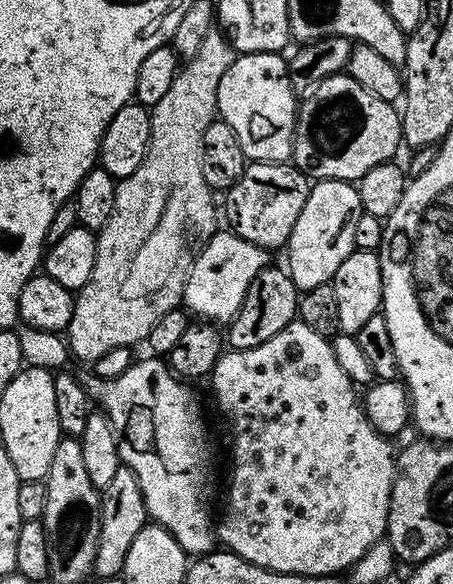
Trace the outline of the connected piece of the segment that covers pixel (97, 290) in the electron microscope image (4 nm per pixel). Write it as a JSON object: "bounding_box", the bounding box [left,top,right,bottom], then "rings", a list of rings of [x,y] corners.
{"bounding_box":[66,30,237,362],"rings":[[[213,30],[208,32],[206,38],[202,38],[202,46],[198,46],[198,50],[193,56],[187,57],[186,63],[177,72],[168,93],[150,110],[152,121],[150,122],[150,142],[146,150],[146,158],[142,158],[142,166],[138,166],[138,170],[134,170],[134,174],[116,181],[114,210],[110,210],[110,218],[106,218],[106,226],[102,226],[97,235],[94,271],[90,274],[90,282],[86,282],[86,286],[79,288],[72,302],[72,317],[66,329],[66,341],[68,351],[75,359],[77,356],[80,360],[94,362],[98,358],[102,358],[102,354],[110,354],[110,350],[132,348],[136,346],[139,340],[140,343],[147,341],[154,322],[158,322],[158,318],[162,318],[162,314],[175,312],[181,307],[184,291],[186,290],[186,282],[190,278],[190,270],[194,266],[198,254],[206,246],[206,242],[211,236],[216,235],[218,231],[218,225],[216,225],[218,204],[217,201],[216,204],[212,201],[212,196],[214,196],[213,188],[206,182],[206,178],[202,178],[200,147],[202,146],[202,134],[206,134],[206,126],[210,126],[212,121],[217,119],[218,116],[216,111],[218,106],[218,82],[222,82],[222,74],[226,74],[226,70],[230,70],[230,66],[236,61],[236,58],[237,53],[223,31]]]}

